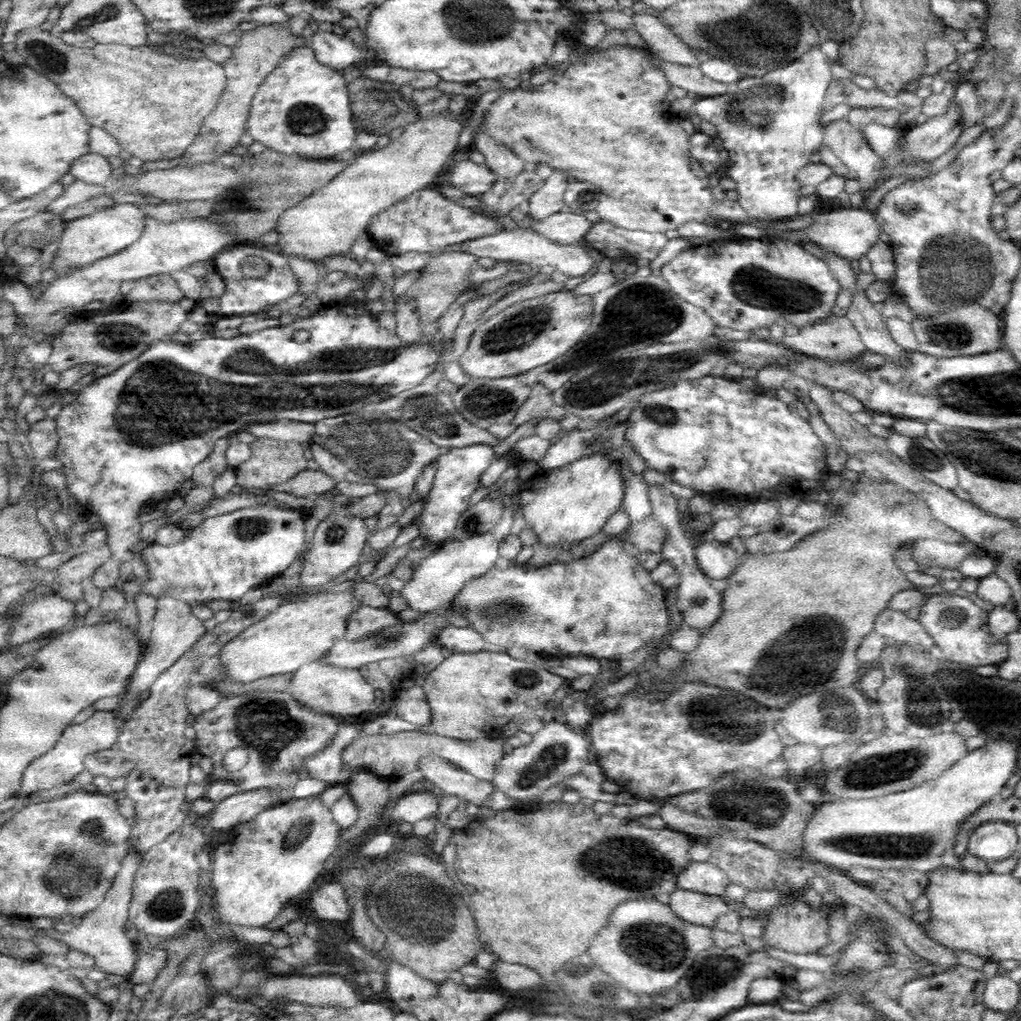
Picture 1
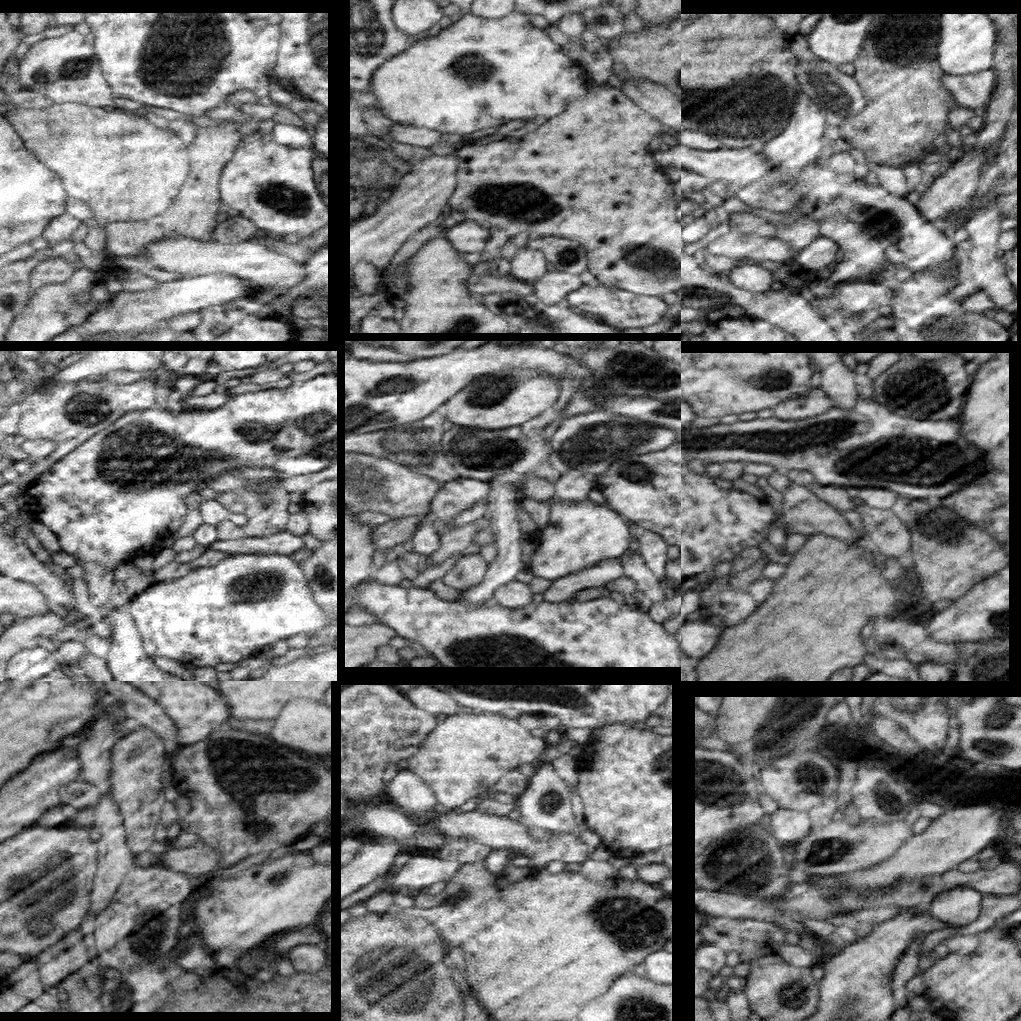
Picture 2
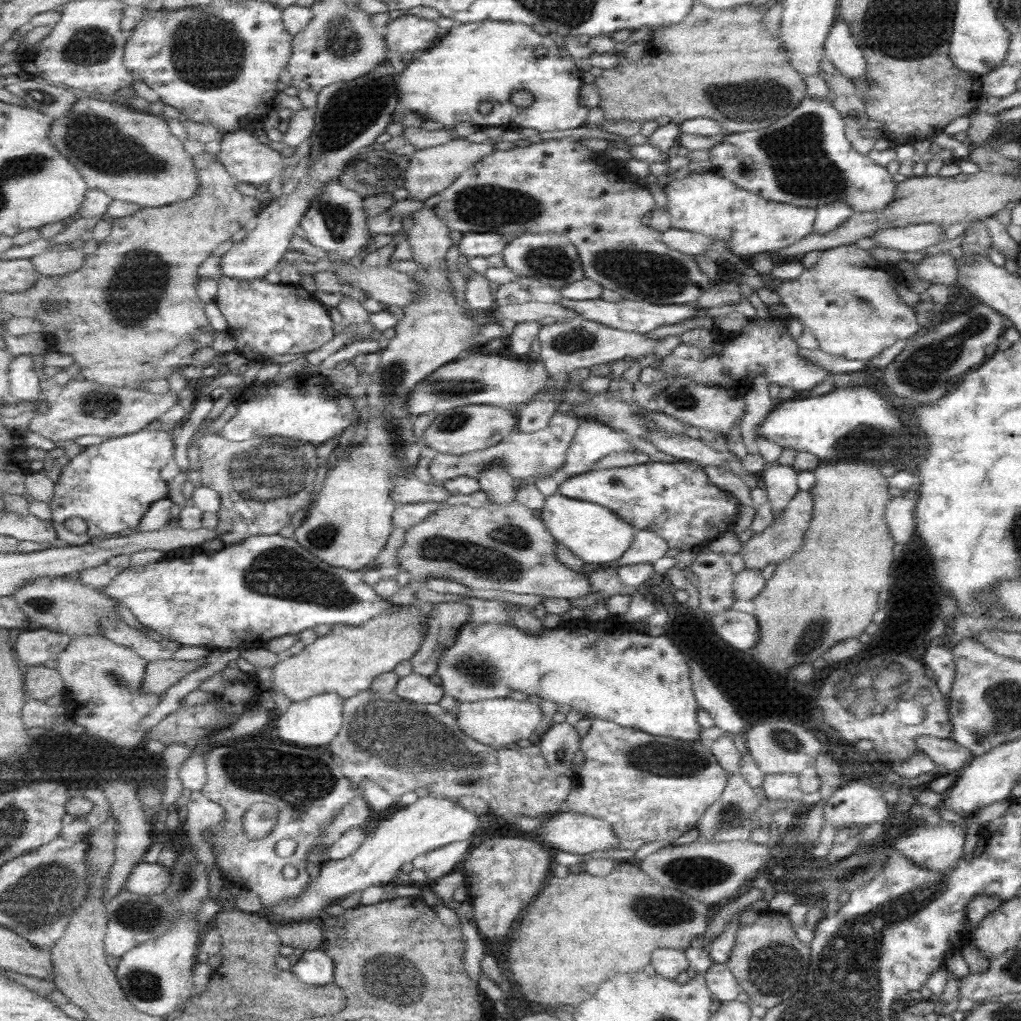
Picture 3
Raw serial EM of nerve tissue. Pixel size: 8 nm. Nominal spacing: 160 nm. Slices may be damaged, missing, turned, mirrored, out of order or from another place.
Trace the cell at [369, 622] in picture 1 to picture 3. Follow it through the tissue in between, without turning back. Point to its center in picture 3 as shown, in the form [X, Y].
[406, 746]

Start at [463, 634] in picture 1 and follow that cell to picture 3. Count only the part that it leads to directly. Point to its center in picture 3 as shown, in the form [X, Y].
[417, 688]

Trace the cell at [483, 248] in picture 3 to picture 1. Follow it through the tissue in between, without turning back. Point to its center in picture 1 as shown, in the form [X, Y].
[476, 179]

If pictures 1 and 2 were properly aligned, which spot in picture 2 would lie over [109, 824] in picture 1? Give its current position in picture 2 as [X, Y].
[82, 860]

